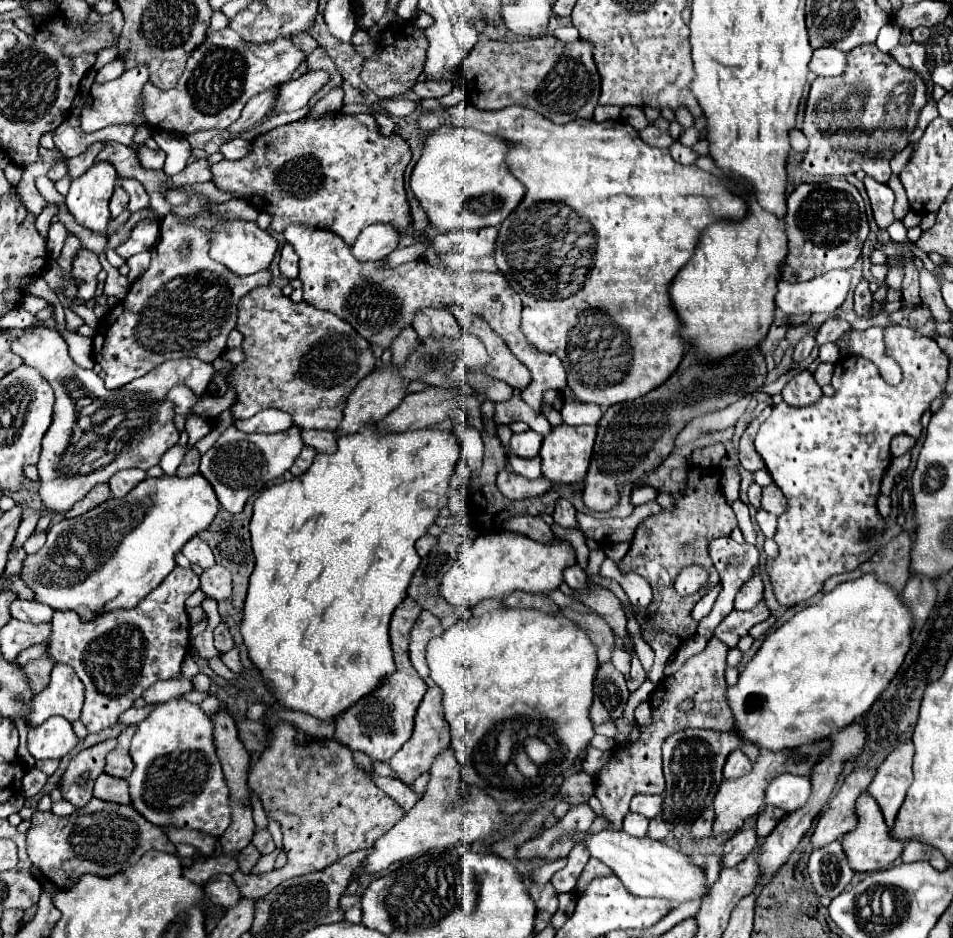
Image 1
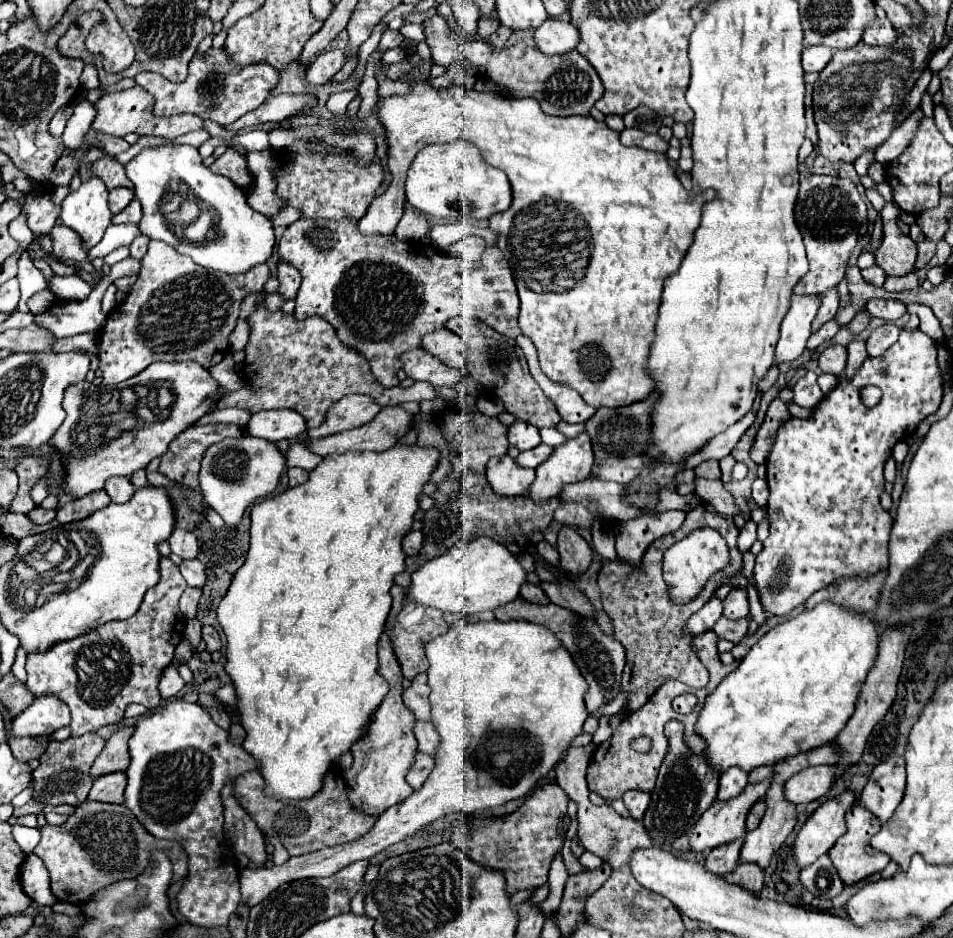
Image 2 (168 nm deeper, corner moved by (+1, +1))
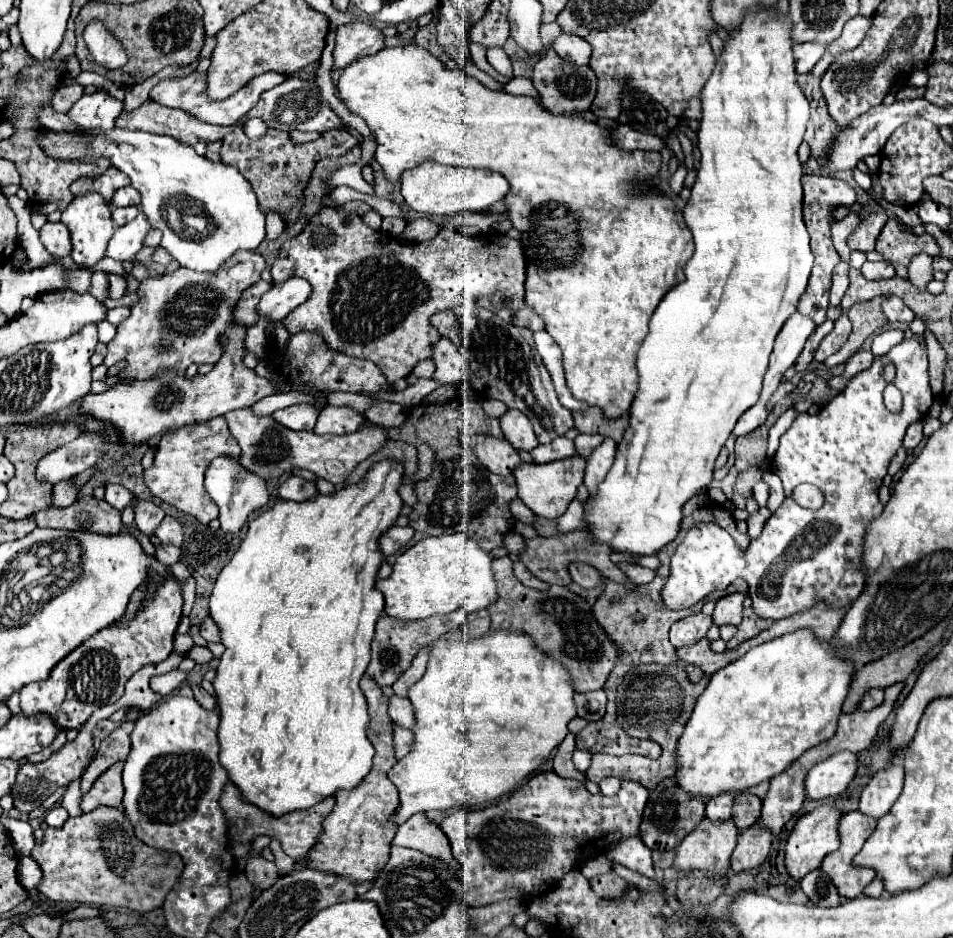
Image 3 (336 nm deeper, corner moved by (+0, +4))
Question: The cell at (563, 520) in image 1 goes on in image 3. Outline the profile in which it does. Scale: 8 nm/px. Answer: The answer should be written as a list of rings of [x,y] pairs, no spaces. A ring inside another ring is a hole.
[[[572,563],[570,575],[572,575],[572,581],[584,589],[594,589],[594,587],[602,585],[600,573],[592,565],[586,565],[586,563]]]

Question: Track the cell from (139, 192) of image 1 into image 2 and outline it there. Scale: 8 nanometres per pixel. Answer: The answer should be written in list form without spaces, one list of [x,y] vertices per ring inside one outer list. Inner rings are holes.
[[[133,198],[129,202],[129,206],[125,210],[121,210],[119,214],[113,216],[113,224],[125,224],[125,222],[139,222],[143,216],[143,210],[141,210],[141,202],[137,198]]]

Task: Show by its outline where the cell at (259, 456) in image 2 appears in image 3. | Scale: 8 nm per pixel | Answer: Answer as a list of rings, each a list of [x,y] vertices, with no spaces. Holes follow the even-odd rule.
[[[214,459],[214,463],[206,471],[206,489],[210,497],[218,503],[220,507],[220,529],[226,533],[238,533],[248,517],[264,507],[268,503],[268,491],[266,491],[266,481],[258,479],[258,475],[246,471],[238,459]]]

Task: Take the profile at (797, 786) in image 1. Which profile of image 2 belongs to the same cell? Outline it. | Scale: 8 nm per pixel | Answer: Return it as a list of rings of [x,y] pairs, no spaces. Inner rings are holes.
[[[811,766],[791,776],[783,786],[783,794],[793,804],[809,804],[825,796],[831,784],[833,770],[829,766]]]

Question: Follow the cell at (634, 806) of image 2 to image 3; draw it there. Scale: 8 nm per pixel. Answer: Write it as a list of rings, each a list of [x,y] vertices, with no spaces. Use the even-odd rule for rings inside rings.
[[[546,771],[534,775],[506,801],[482,809],[458,809],[452,815],[444,817],[440,827],[450,839],[454,857],[462,865],[462,875],[468,889],[468,903],[472,907],[480,907],[510,897],[542,895],[568,871],[578,869],[592,855],[600,853],[612,843],[638,835],[646,801],[648,791],[636,781],[622,781],[622,787],[614,797],[604,797],[602,793],[588,793],[584,783],[580,781],[564,779],[554,771]]]

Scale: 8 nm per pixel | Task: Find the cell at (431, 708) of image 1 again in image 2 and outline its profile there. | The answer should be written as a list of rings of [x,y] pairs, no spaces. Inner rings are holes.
[[[419,674],[413,678],[411,686],[403,692],[403,702],[409,704],[411,712],[415,714],[417,720],[421,722],[431,722],[431,708],[429,708],[429,686],[427,686],[427,676]]]

